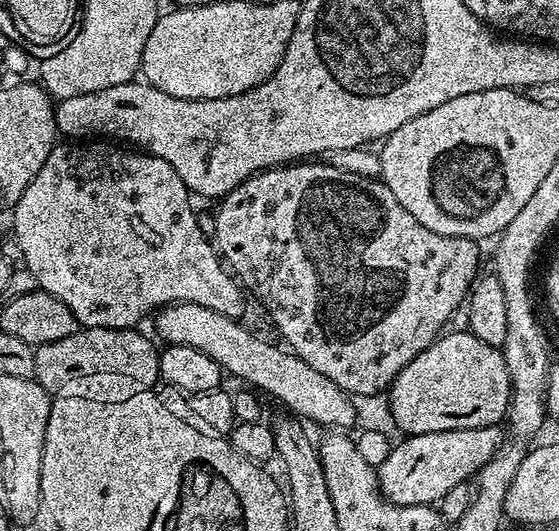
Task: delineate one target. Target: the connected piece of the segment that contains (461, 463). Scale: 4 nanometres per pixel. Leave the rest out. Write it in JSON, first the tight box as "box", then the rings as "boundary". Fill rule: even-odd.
{"box":[377,426,507,506],"boundary":[[[497,426],[468,428],[467,430],[447,430],[418,436],[406,435],[392,445],[387,458],[377,469],[377,479],[381,494],[392,504],[399,506],[436,505],[449,490],[460,483],[476,477],[477,471],[506,443],[507,436]]]}

